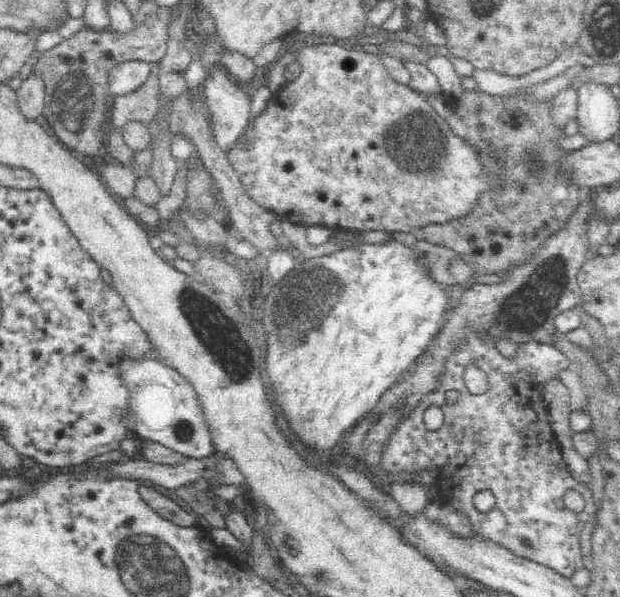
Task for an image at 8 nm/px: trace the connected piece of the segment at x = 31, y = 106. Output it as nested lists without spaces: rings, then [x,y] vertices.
[[[31,72],[31,74],[21,83],[17,89],[17,105],[21,114],[29,120],[42,120],[44,111],[44,97],[46,86],[41,74]]]

